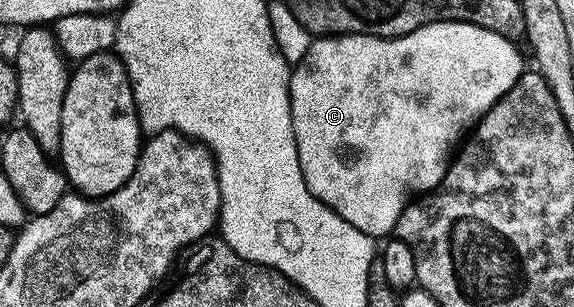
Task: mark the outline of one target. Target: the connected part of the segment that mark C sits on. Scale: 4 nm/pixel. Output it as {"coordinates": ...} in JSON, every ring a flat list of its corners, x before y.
{"coordinates":[[433,23,399,39,373,39,371,35,340,35,322,37,315,43,318,44,307,53,306,60,296,67,290,77,290,104,296,145,300,153,300,169,304,173,308,189,322,204,335,211,344,221,348,221,348,225,360,229,360,233,375,241,393,236,398,230,398,222,406,208,415,199,430,194,442,184,468,132,481,123,485,115,521,81,524,74,522,55,514,48,517,46,511,40,471,23]]}

